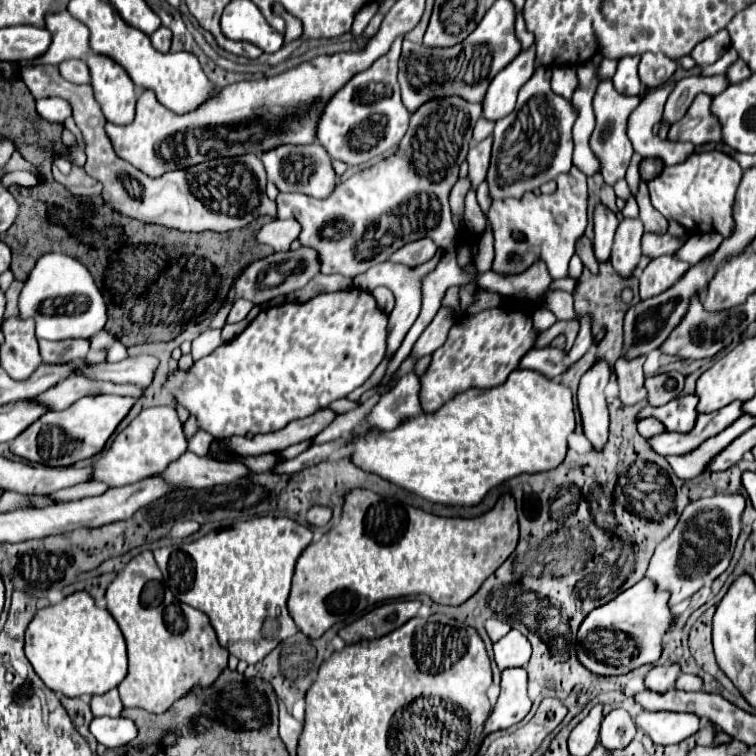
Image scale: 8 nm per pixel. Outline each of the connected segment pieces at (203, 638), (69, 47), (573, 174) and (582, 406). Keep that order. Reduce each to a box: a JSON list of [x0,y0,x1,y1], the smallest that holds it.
[[105,549,229,713],[19,13,89,68],[487,167,587,279],[577,361,609,451]]

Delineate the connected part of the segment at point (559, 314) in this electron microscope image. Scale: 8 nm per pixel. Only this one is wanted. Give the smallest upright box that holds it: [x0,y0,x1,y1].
[543,289,579,321]

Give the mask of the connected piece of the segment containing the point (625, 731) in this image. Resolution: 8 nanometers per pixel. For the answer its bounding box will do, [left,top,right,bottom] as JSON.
[601,709,635,749]

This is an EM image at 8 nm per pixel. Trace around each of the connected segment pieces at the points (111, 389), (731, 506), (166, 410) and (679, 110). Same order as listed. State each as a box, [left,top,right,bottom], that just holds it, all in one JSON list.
[[37,375,143,409],[647,493,745,607],[93,407,187,487],[661,75,727,123]]

